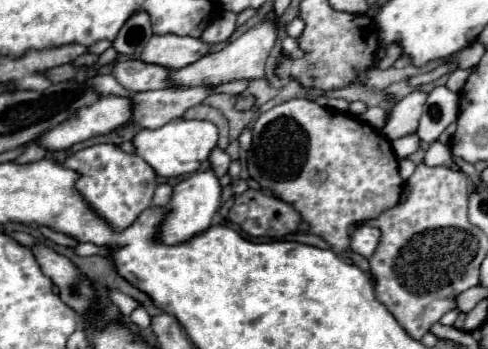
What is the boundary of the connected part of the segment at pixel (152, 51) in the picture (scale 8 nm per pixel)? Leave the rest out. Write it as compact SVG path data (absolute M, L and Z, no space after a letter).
M153 35L141 53L141 61L167 69L181 69L209 53L211 45L199 37Z

